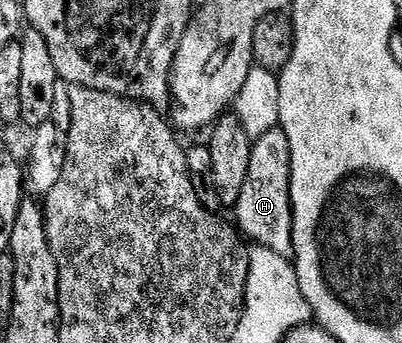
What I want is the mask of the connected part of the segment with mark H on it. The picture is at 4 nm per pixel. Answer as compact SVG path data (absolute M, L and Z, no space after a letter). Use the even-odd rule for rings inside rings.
M282 128L269 130L252 143L249 174L233 209L234 223L248 241L273 250L278 256L294 257L293 210L291 209L291 151Z

